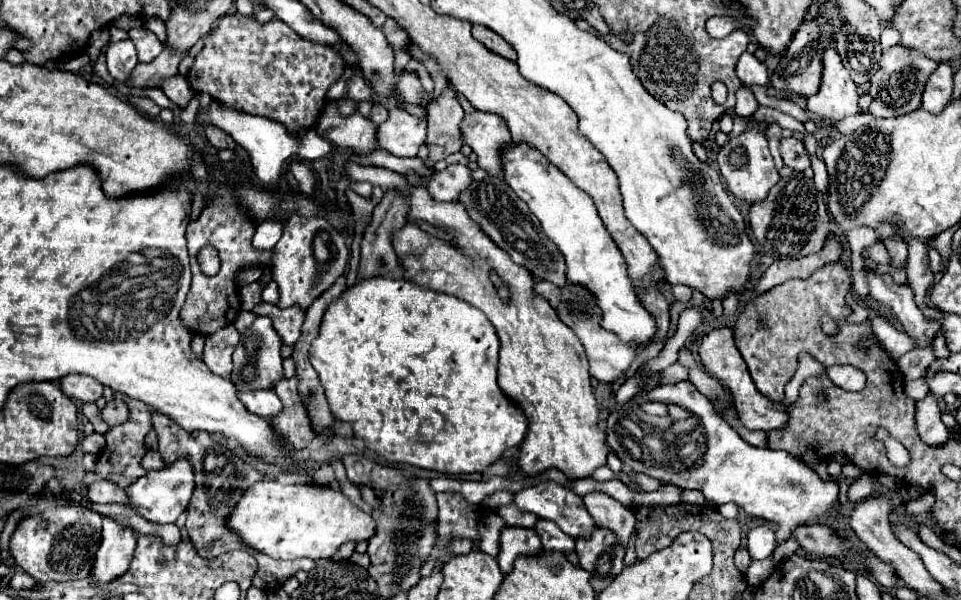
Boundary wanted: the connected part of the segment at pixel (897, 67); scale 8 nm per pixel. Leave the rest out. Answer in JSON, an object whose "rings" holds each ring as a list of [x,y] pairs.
{"rings":[[[897,44],[883,52],[883,58],[879,62],[877,74],[871,78],[871,90],[873,102],[869,106],[869,112],[877,118],[895,118],[909,114],[921,106],[921,90],[925,88],[927,78],[937,68],[937,62],[927,58],[925,54],[905,48],[903,44]]]}

